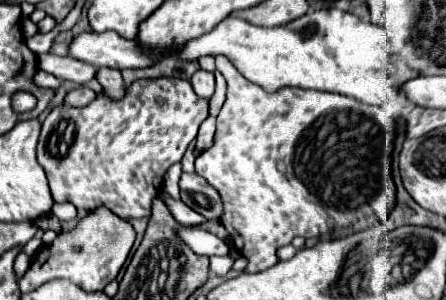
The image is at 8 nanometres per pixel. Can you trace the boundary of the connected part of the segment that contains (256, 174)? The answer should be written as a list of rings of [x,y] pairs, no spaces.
[[[222,57],[216,59],[216,69],[224,75],[224,79],[228,83],[228,97],[226,97],[226,103],[216,121],[214,145],[196,157],[196,173],[206,177],[206,181],[210,181],[210,185],[214,185],[214,189],[218,189],[218,193],[224,201],[224,215],[220,221],[226,227],[226,231],[230,233],[234,247],[240,251],[242,257],[248,259],[244,273],[258,273],[258,271],[264,271],[264,269],[276,265],[278,263],[276,251],[282,245],[288,245],[298,235],[302,235],[306,239],[326,235],[336,227],[344,229],[362,217],[374,215],[372,201],[384,189],[386,177],[390,177],[388,175],[388,153],[390,153],[390,149],[394,149],[394,119],[392,117],[384,115],[384,111],[380,107],[364,105],[360,101],[354,101],[352,97],[342,97],[336,93],[318,93],[318,91],[308,91],[308,89],[280,89],[278,93],[272,93],[272,95],[262,93],[262,89],[258,89],[258,85],[250,85],[250,81],[246,81],[228,61],[222,61]]]

